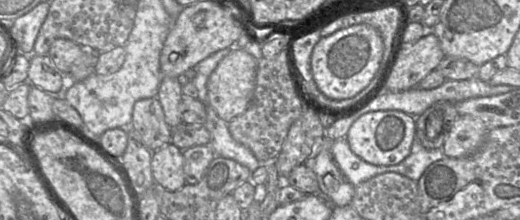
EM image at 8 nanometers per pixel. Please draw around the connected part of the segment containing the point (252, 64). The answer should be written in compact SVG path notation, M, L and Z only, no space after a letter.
M236 49L225 56L210 75L207 82L207 106L211 106L225 122L230 122L248 108L255 90L257 62L244 49Z

